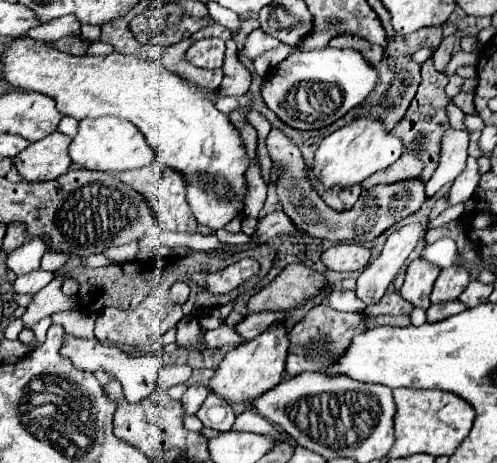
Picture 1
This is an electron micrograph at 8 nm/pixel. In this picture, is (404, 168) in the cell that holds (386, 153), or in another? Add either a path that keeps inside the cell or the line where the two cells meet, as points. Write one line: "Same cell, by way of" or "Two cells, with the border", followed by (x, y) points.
Two cells, with the border (362, 186), (363, 181), (367, 177), (397, 162), (397, 159), (402, 155), (403, 142), (392, 132)

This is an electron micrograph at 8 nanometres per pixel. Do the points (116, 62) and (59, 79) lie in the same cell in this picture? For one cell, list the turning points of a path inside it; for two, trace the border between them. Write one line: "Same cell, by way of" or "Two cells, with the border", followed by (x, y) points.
Same cell, by way of (77, 88)

